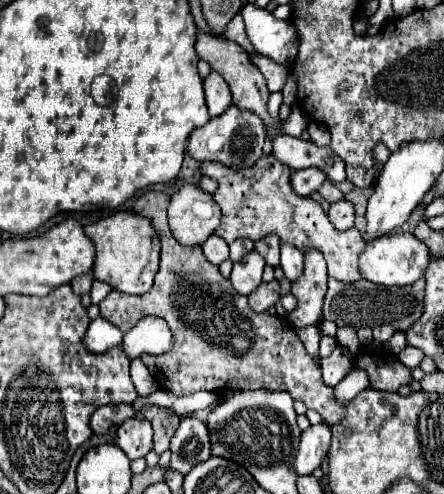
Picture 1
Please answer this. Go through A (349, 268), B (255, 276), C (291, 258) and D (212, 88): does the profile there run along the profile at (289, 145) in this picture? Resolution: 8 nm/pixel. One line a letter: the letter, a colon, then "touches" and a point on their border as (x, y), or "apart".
A: touches (281, 162)
B: apart
C: apart
D: apart

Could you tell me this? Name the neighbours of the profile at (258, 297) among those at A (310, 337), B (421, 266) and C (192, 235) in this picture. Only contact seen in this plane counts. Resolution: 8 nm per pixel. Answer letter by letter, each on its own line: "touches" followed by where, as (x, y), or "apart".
A: apart
B: apart
C: apart

